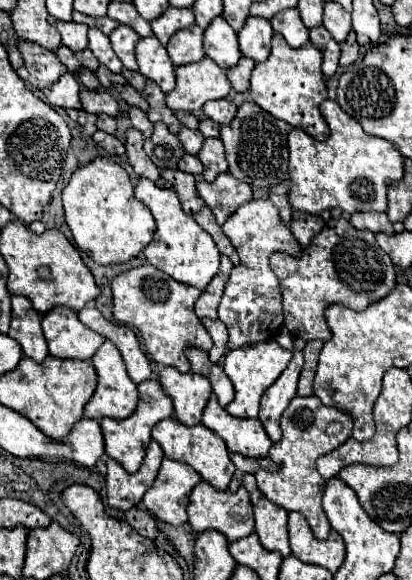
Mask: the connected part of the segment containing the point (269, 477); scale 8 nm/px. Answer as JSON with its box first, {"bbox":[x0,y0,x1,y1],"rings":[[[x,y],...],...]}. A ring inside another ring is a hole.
{"bbox":[255,396,353,540],"rings":[[[295,396],[281,416],[281,430],[283,430],[281,442],[273,444],[273,448],[269,450],[269,458],[277,462],[281,468],[277,472],[267,472],[267,470],[255,472],[257,486],[271,502],[277,502],[281,508],[289,512],[291,510],[301,512],[307,518],[313,534],[319,540],[325,540],[331,530],[329,520],[321,506],[327,480],[317,472],[315,462],[319,456],[335,450],[351,436],[353,420],[345,412],[323,406],[315,396],[307,396],[307,398]],[[331,424],[335,424],[335,432],[331,432]]]}

